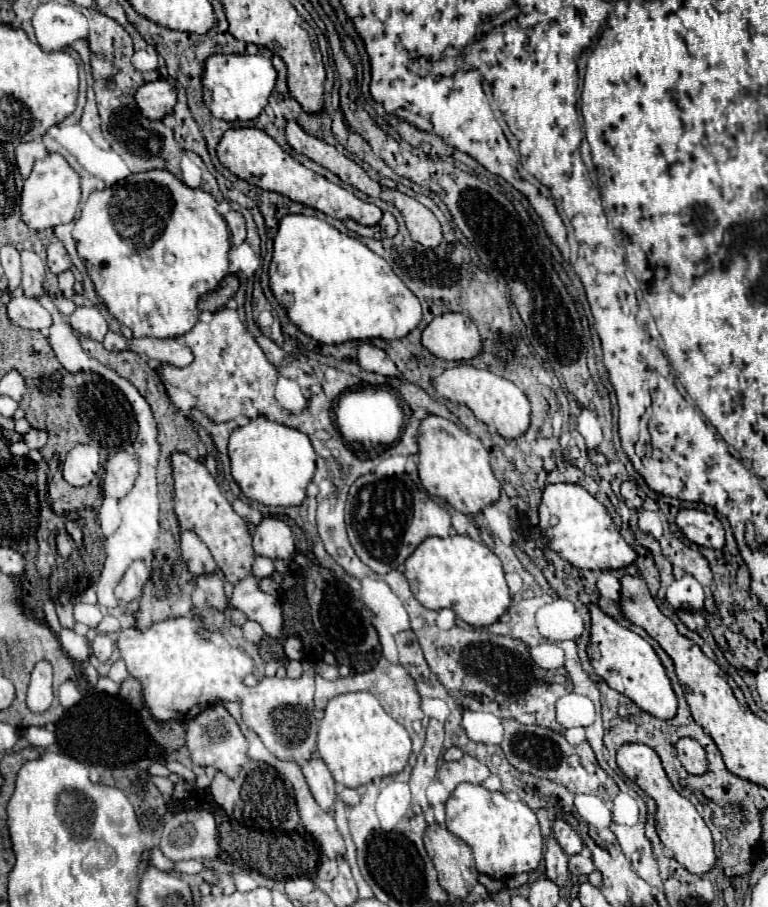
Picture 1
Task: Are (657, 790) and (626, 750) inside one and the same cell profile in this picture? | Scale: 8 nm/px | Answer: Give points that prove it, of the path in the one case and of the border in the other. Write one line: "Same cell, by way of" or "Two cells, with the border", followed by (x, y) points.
Same cell, by way of (654, 790), (646, 770), (640, 764)

